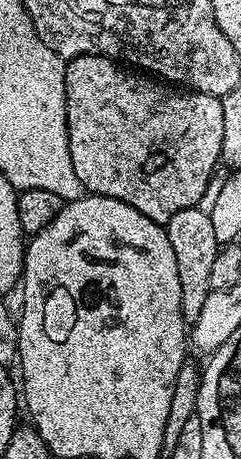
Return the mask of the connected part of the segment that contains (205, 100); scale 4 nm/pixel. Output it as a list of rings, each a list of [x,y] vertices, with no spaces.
[[[101,55],[72,57],[66,66],[69,159],[73,159],[73,171],[77,171],[84,190],[96,197],[121,199],[121,203],[129,203],[129,207],[141,211],[141,215],[160,223],[173,219],[177,211],[196,208],[207,193],[215,164],[218,166],[223,156],[225,111],[222,100],[208,93],[184,91]]]

